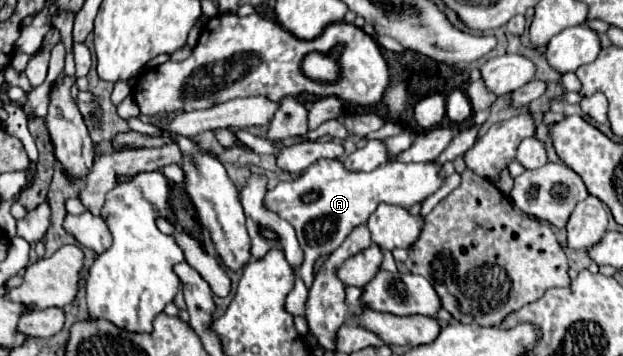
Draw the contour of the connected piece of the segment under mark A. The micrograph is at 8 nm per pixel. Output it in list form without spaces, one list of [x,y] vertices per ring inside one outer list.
[[[323,158],[311,164],[299,178],[291,182],[279,182],[265,194],[263,204],[267,210],[279,214],[295,228],[299,244],[305,248],[305,262],[299,268],[299,276],[309,288],[313,284],[313,264],[321,254],[339,248],[345,236],[355,226],[363,224],[381,202],[403,208],[411,208],[413,204],[423,202],[443,184],[443,178],[437,176],[439,170],[441,166],[433,162],[403,164],[389,160],[373,172],[349,172],[339,160]]]

